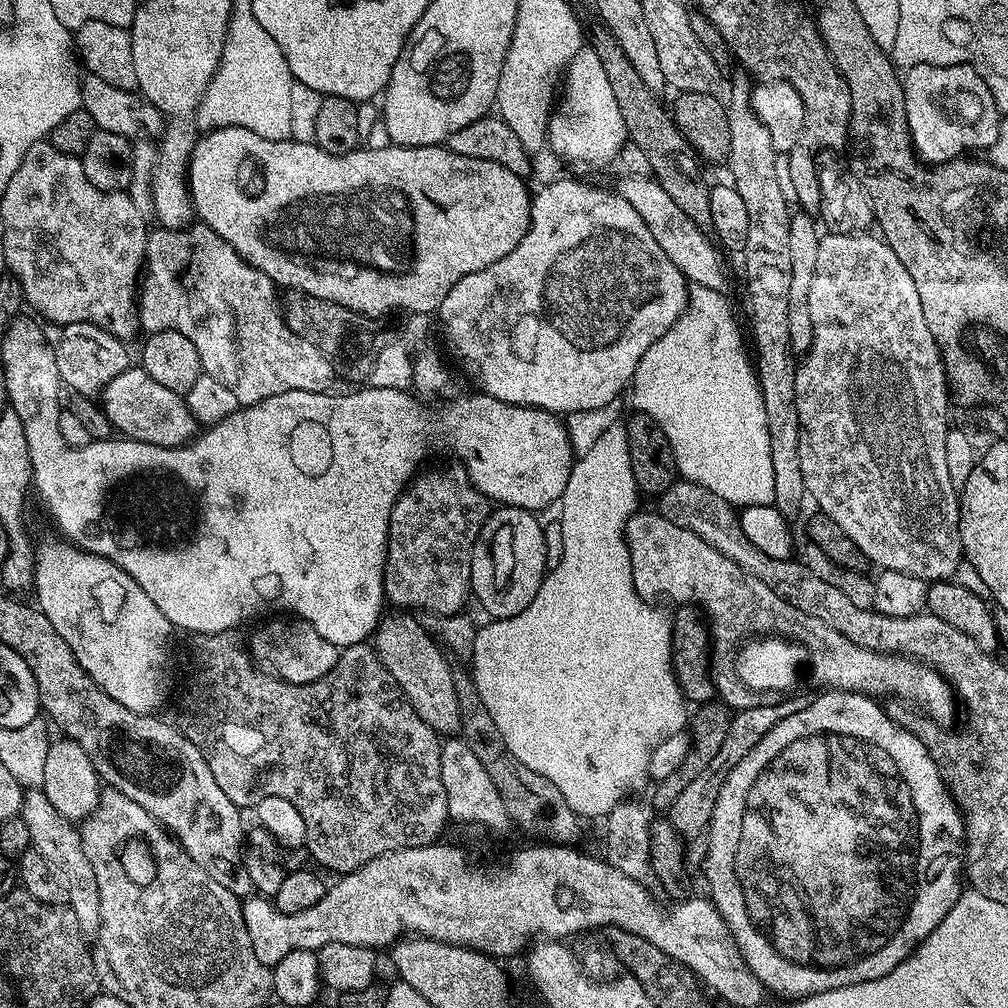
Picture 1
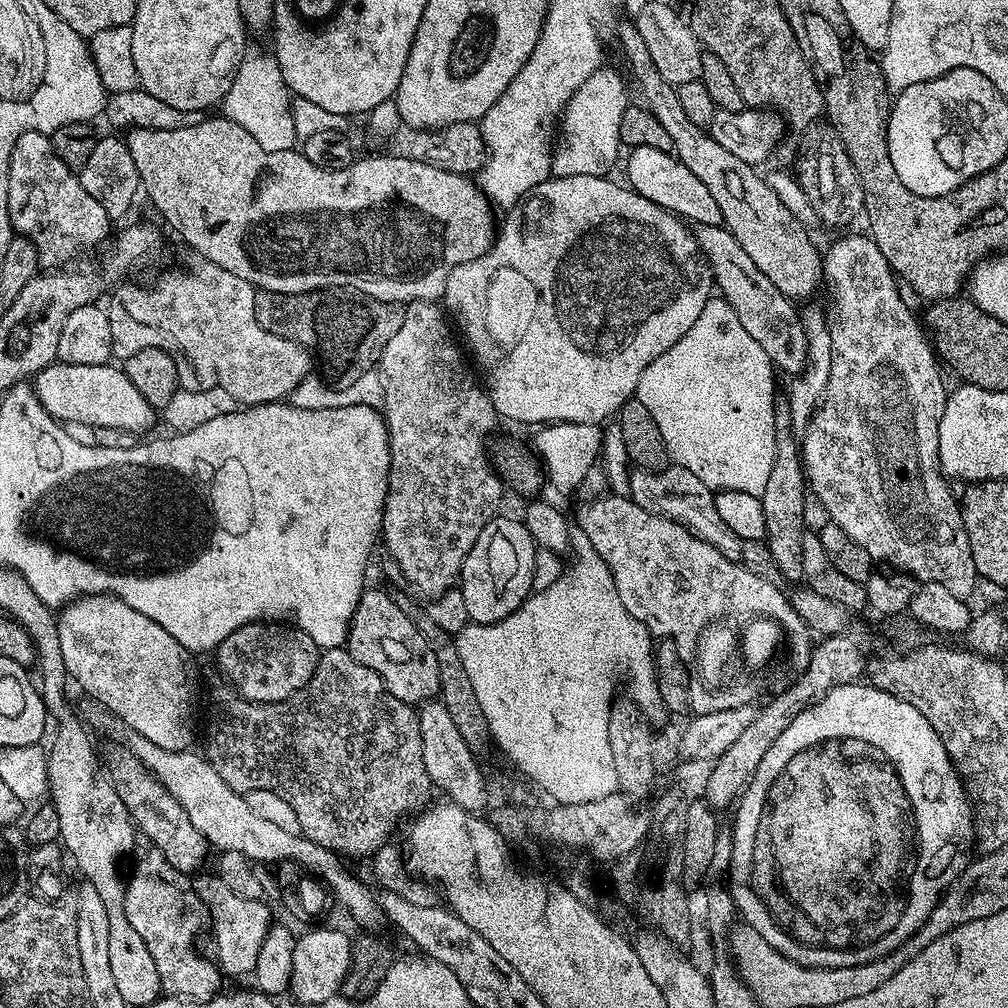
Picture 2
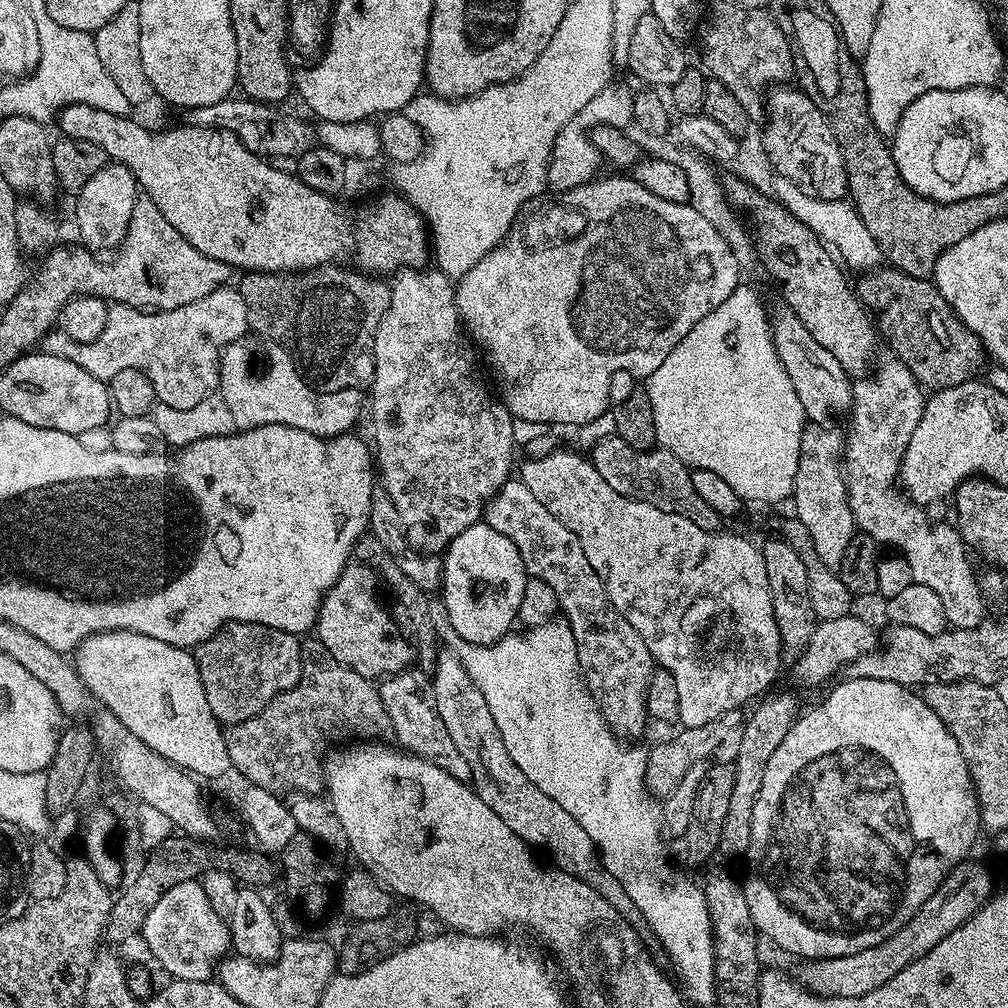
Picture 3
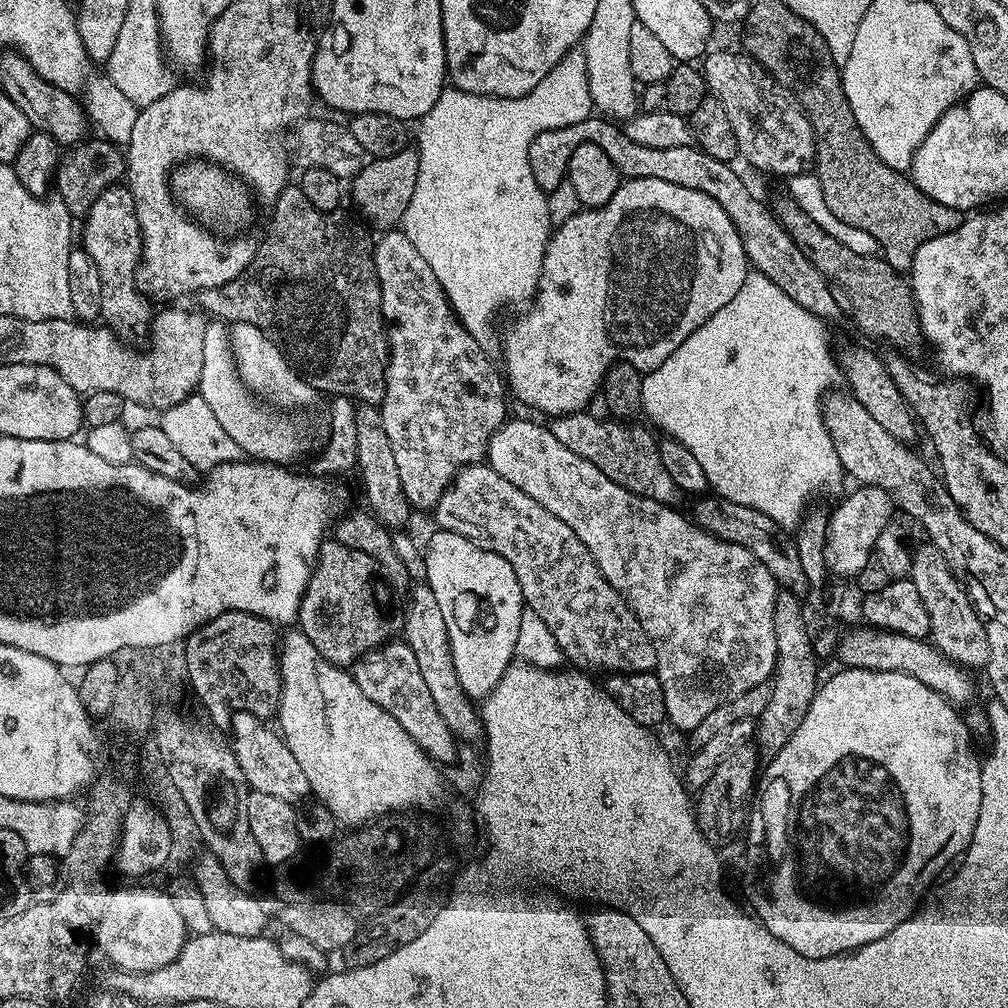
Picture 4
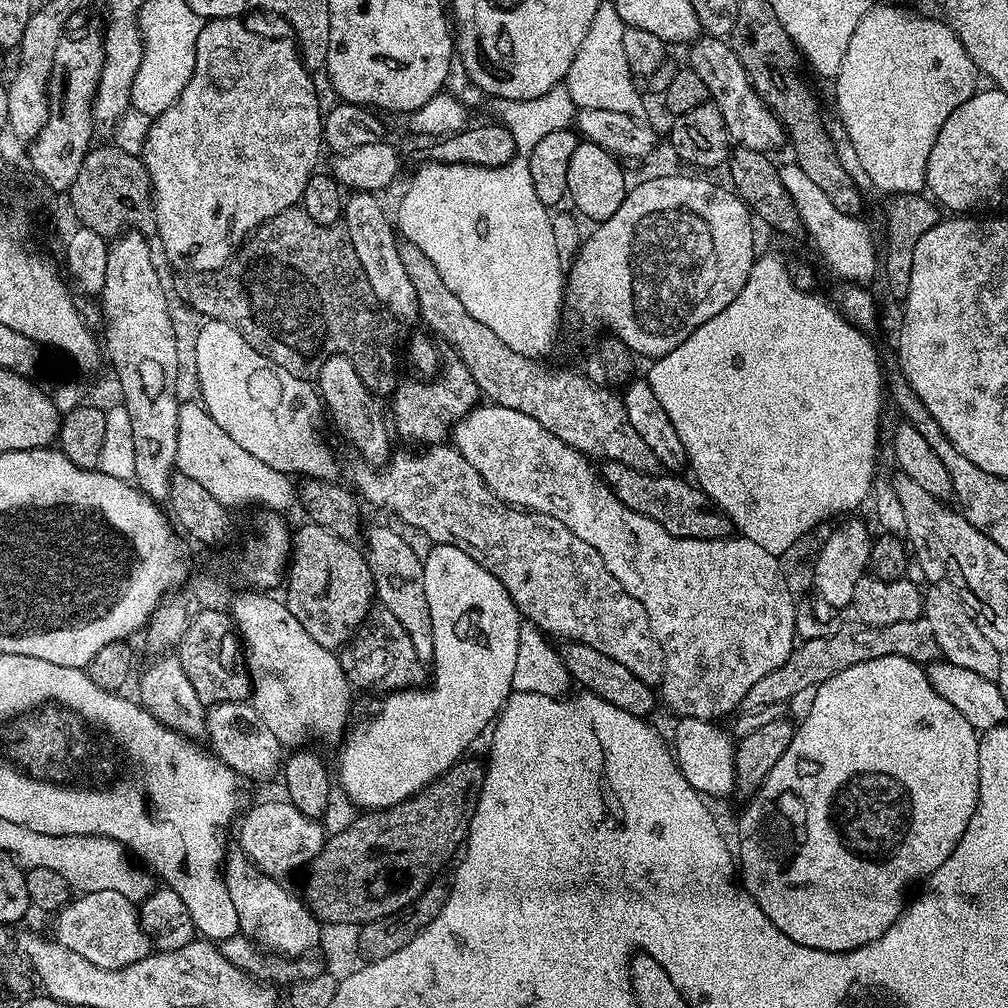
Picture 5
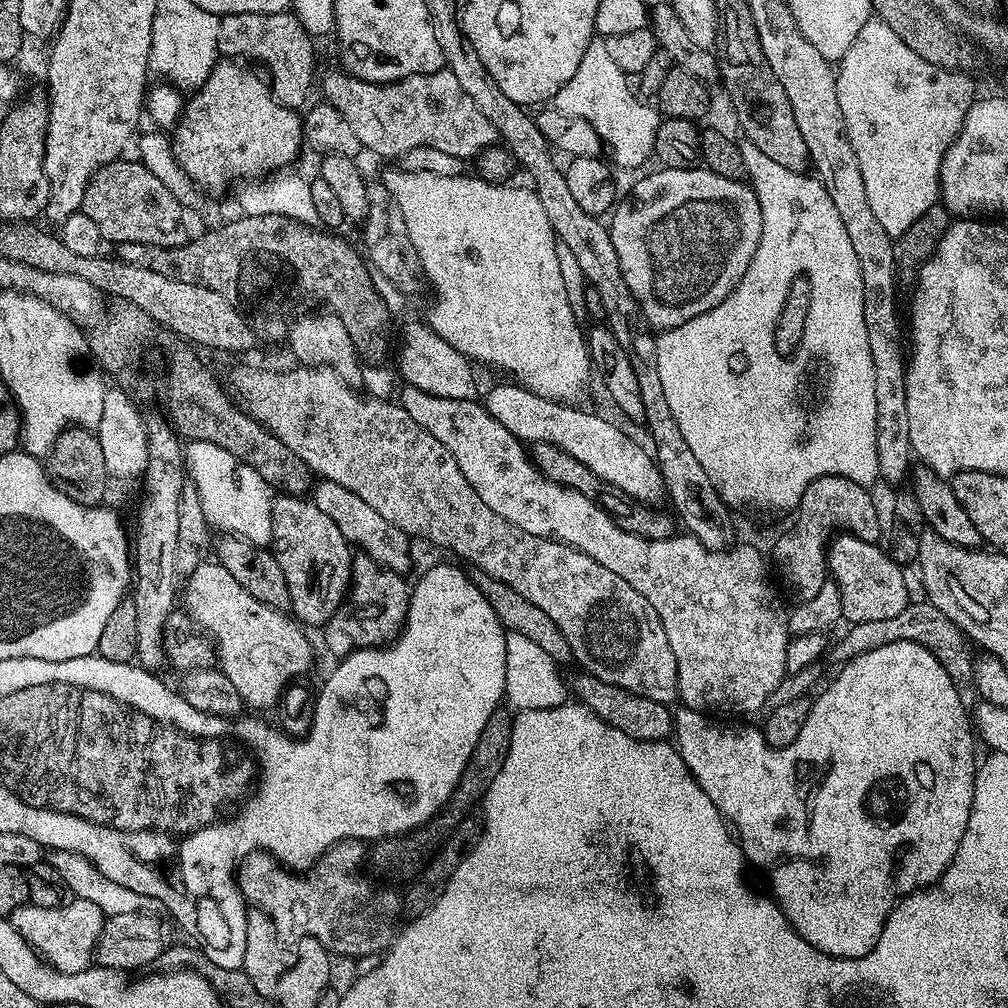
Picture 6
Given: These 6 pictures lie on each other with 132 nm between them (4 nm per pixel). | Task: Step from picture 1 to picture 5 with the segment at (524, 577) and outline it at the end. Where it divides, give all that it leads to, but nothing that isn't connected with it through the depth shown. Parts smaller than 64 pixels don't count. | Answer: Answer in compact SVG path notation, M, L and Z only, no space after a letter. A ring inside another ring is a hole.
M432 544L429 549L428 556L426 554L423 557L423 563L426 599L430 606L430 622L432 623L432 637L434 638L434 654L430 661L430 667L432 667L433 672L432 688L413 686L381 695L379 699L377 699L380 701L377 702L376 709L369 714L368 720L372 724L380 724L384 720L385 726L392 728L392 732L386 733L385 736L363 736L363 734L360 733L364 728L363 722L356 719L351 721L346 735L339 745L339 747L341 746L340 784L344 787L345 794L357 804L357 809L360 810L389 808L398 802L408 800L415 792L420 792L427 784L431 784L432 781L438 779L443 772L448 771L457 760L461 759L461 757L467 753L464 751L475 742L476 735L478 735L484 727L485 731L485 729L495 721L500 709L504 707L505 700L508 699L510 693L513 691L512 679L514 678L514 662L518 662L518 638L520 637L522 617L516 608L516 604L510 598L506 586L502 586L502 582L498 582L498 578L494 578L494 574L490 574L490 570L486 570L478 562L474 562L474 558L470 558L470 554L466 554L459 546Z

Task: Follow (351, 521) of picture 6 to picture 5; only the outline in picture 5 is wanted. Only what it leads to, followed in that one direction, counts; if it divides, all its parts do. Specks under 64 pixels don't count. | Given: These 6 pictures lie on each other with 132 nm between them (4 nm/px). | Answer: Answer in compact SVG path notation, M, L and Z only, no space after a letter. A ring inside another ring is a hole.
M374 526L364 534L364 553L370 566L373 589L383 609L394 614L402 624L402 630L414 646L414 654L420 661L431 661L434 654L434 638L430 622L430 606L426 599L424 563L420 554L398 532L388 526Z

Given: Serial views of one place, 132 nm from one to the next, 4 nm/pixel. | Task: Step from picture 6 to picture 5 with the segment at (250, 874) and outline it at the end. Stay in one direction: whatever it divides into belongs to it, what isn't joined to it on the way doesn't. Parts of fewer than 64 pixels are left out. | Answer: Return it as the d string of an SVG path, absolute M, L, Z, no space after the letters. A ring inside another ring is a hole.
M287 799L264 800L256 804L248 813L243 813L240 824L239 851L244 852L258 870L267 876L285 878L291 872L303 869L312 863L314 857L320 853L326 839L324 824L317 820L310 820L302 815L297 808L289 804Z

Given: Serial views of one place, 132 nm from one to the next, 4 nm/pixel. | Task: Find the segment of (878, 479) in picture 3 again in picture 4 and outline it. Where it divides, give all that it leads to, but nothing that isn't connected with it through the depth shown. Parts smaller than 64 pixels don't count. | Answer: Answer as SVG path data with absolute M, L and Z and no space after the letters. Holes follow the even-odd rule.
M930 542L918 547L912 554L910 578L917 588L922 602L926 602L926 614L930 614L930 640L936 649L965 669L983 669L990 658L988 628L976 605L968 597L968 590L960 582L960 577L952 571L943 554Z

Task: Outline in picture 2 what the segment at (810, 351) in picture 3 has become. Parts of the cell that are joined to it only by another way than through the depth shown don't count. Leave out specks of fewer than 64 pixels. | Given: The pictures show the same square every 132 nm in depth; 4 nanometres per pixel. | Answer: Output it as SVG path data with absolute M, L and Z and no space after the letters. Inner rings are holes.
M697 224L694 235L708 262L718 292L720 288L719 295L732 307L734 314L738 314L738 322L742 322L746 334L750 334L750 338L754 338L754 342L758 342L758 346L766 350L773 365L781 373L803 372L808 363L808 343L797 305L787 300L782 290L778 290L778 286L774 286L774 282L770 282L770 278L766 278L766 274L758 270L758 265L747 256L742 246L738 246L738 238L734 238L734 234L730 234L727 228L721 225Z

